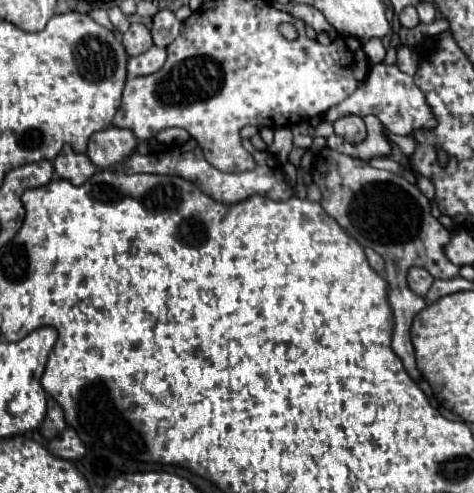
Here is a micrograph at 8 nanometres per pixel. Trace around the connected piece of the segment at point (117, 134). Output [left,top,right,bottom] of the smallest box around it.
[87,127,137,169]

